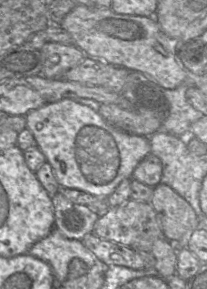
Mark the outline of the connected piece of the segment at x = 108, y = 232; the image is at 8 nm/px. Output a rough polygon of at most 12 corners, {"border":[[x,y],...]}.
{"border":[[127,200],[92,234],[125,246],[164,238],[149,203]]}

